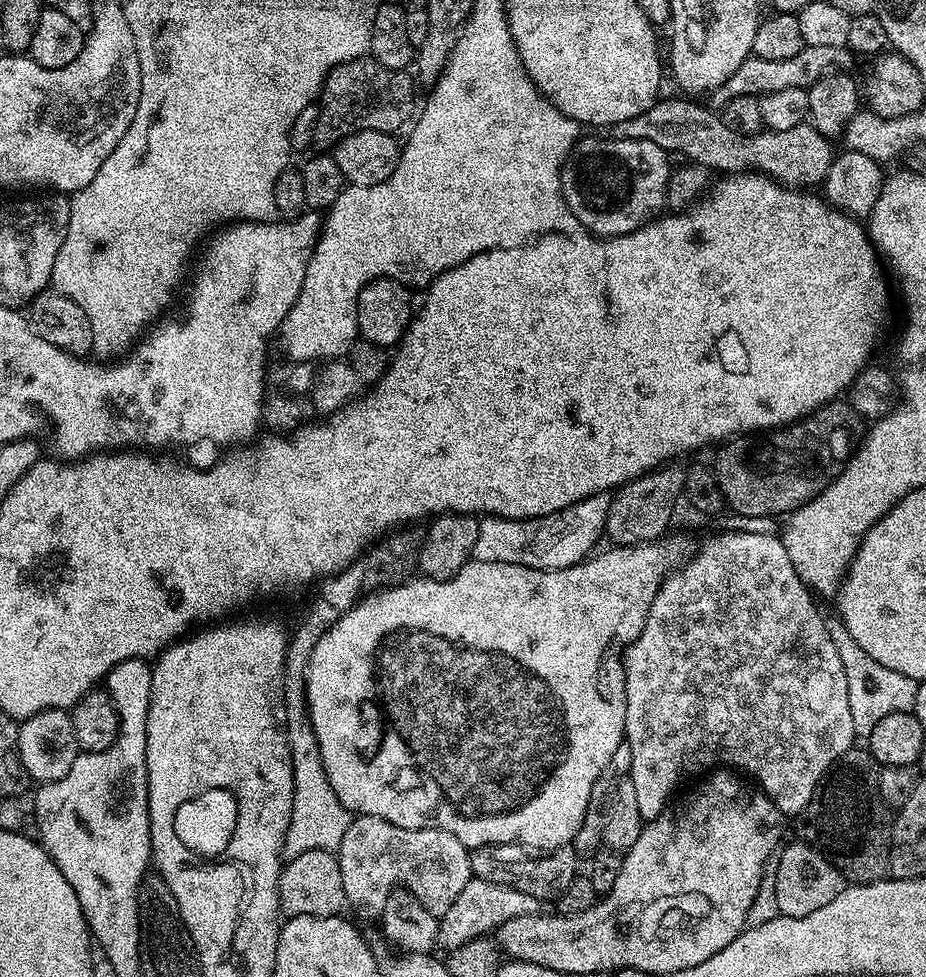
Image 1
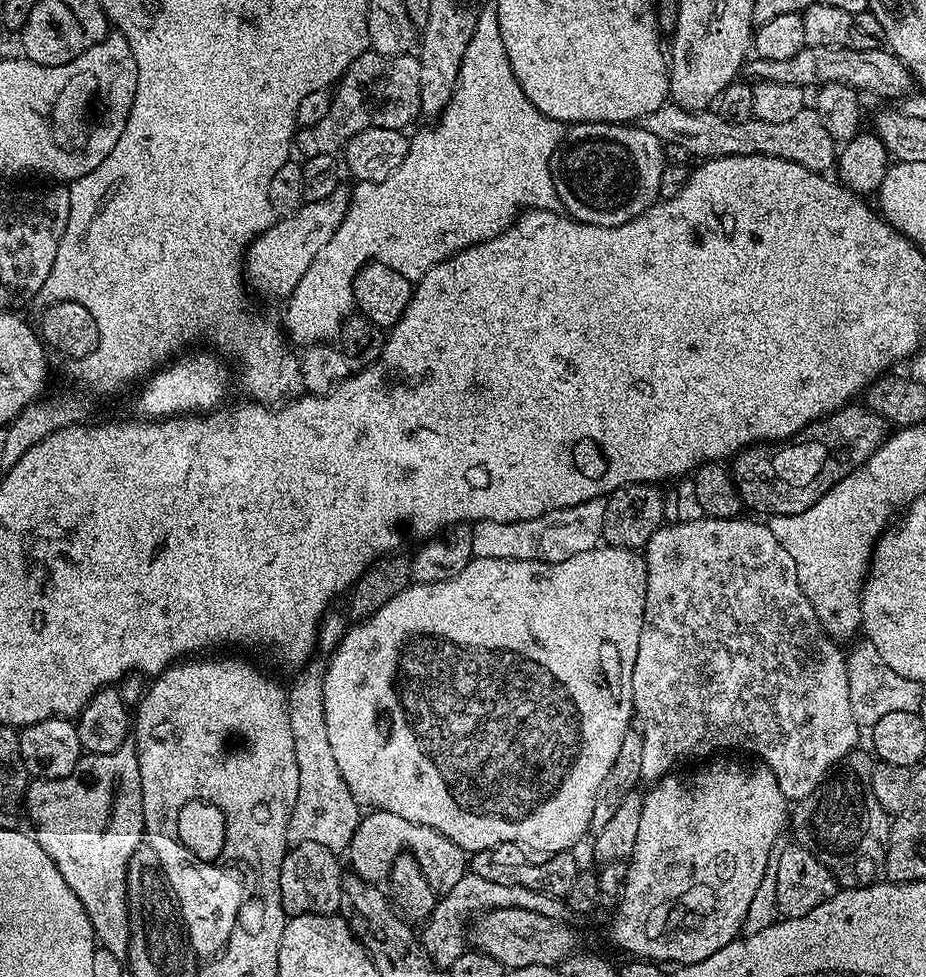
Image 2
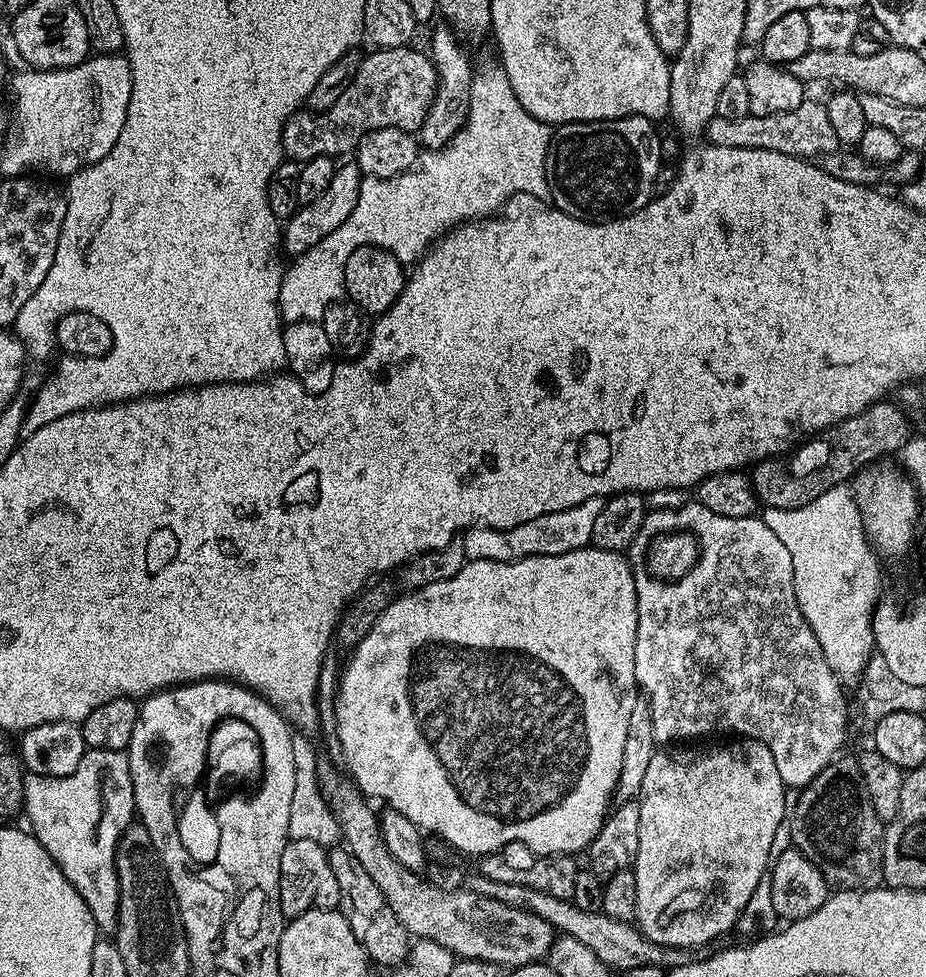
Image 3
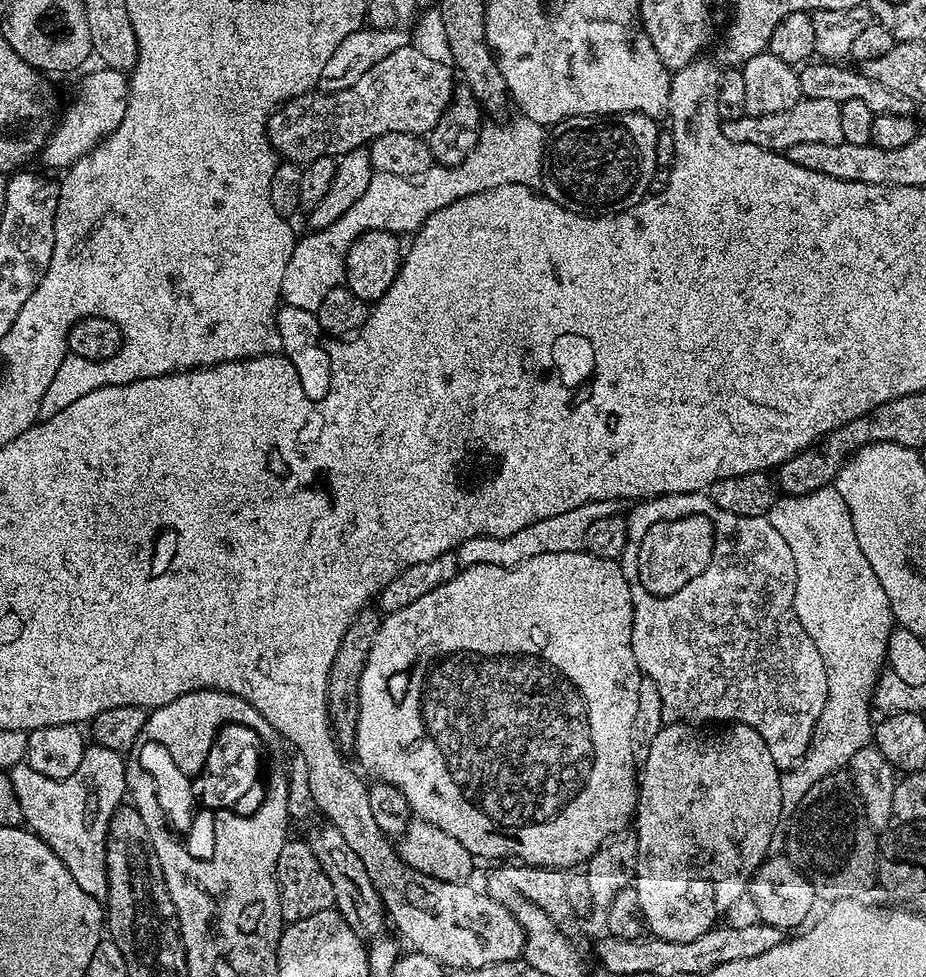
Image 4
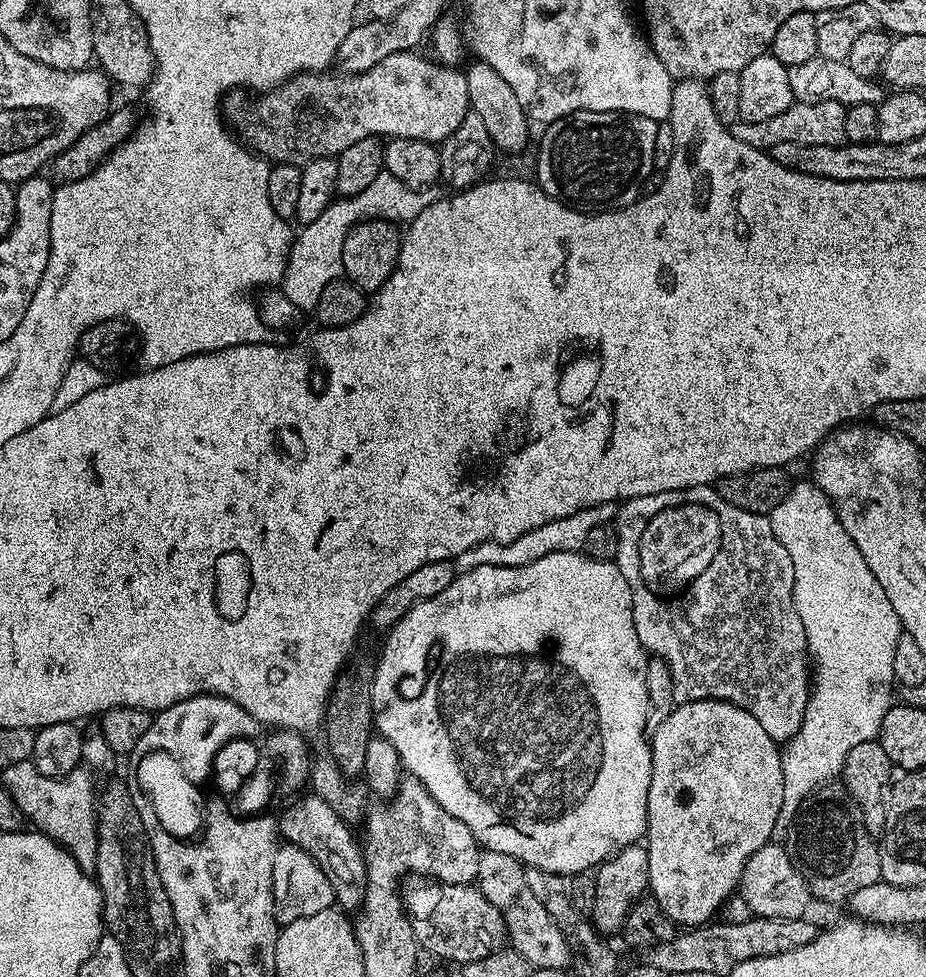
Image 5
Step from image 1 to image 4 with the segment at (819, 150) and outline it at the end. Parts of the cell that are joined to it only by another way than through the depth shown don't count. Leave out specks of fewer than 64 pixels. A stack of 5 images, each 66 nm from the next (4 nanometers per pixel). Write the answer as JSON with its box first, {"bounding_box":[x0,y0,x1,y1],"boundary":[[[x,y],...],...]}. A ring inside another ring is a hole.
{"bounding_box":[722,98,844,154],"boundary":[[[801,98],[797,104],[790,106],[790,110],[782,110],[778,114],[745,114],[742,118],[725,120],[722,123],[722,134],[730,138],[730,142],[762,146],[781,154],[787,153],[790,146],[800,142],[824,142],[826,146],[844,143],[840,105],[830,98]]]}

